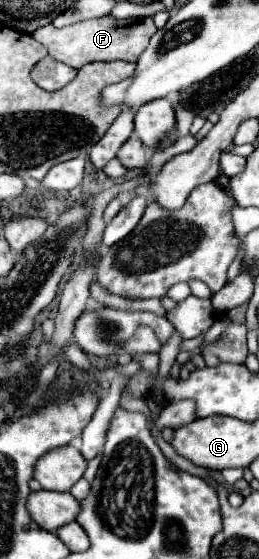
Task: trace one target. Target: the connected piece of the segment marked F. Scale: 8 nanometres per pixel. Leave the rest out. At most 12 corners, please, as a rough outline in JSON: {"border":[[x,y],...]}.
{"border":[[145,18],[51,24],[31,36],[51,58],[135,62],[157,32]]}

